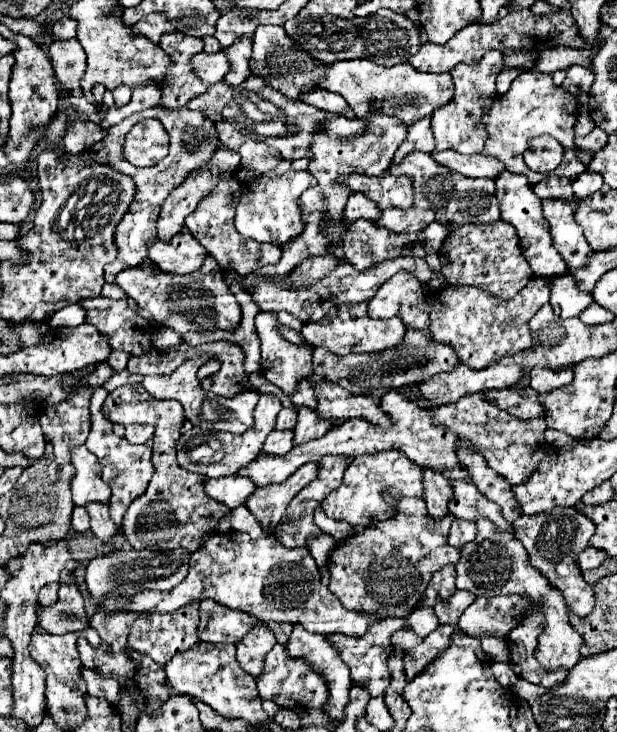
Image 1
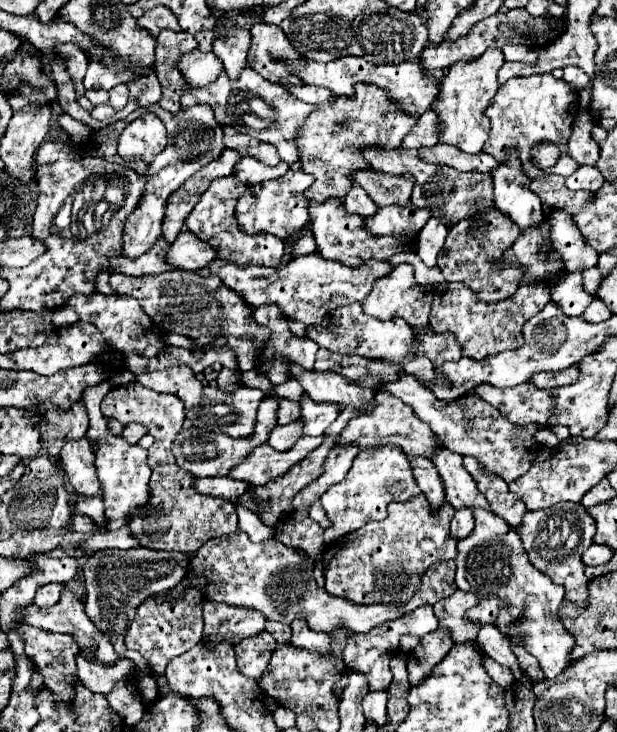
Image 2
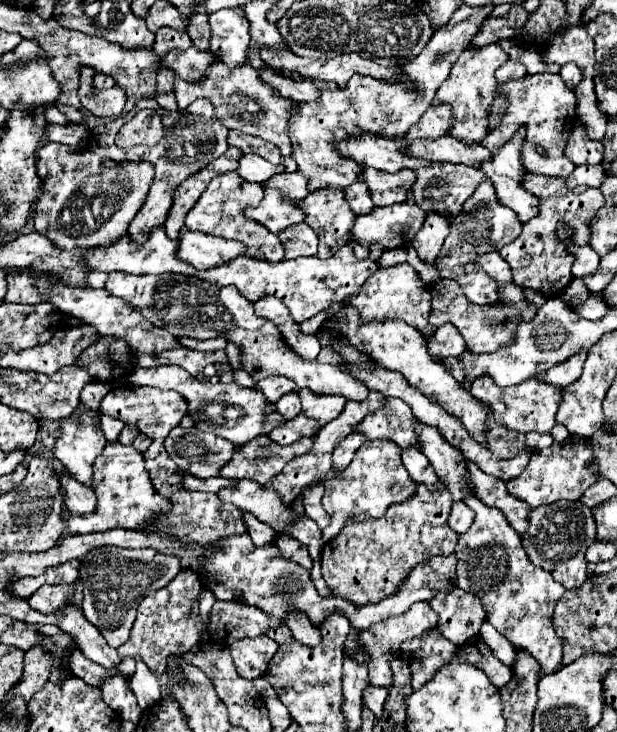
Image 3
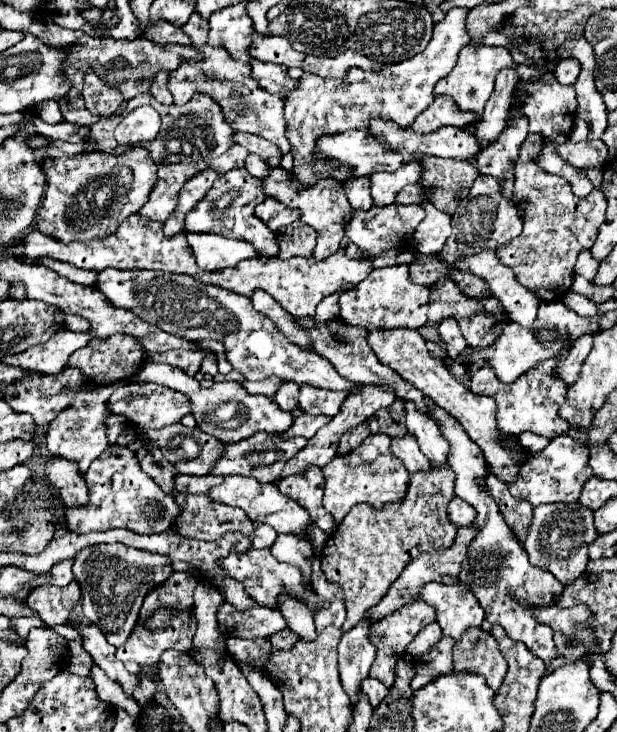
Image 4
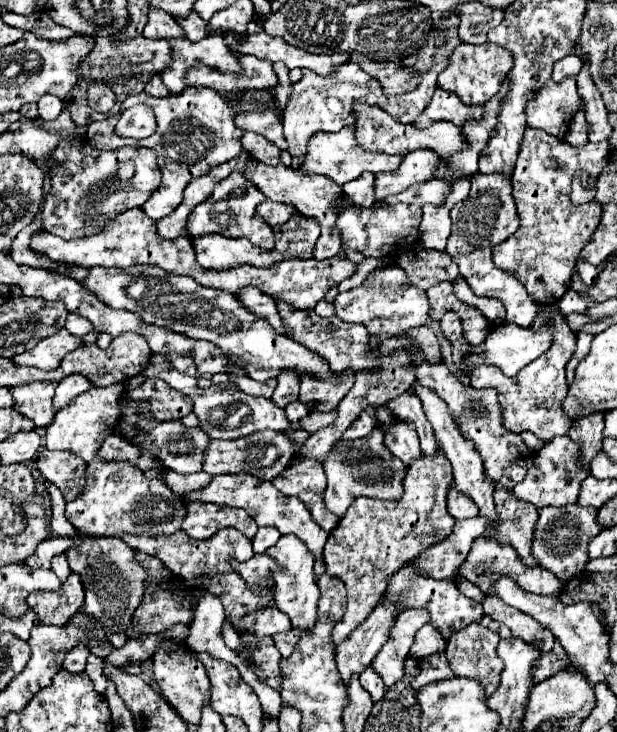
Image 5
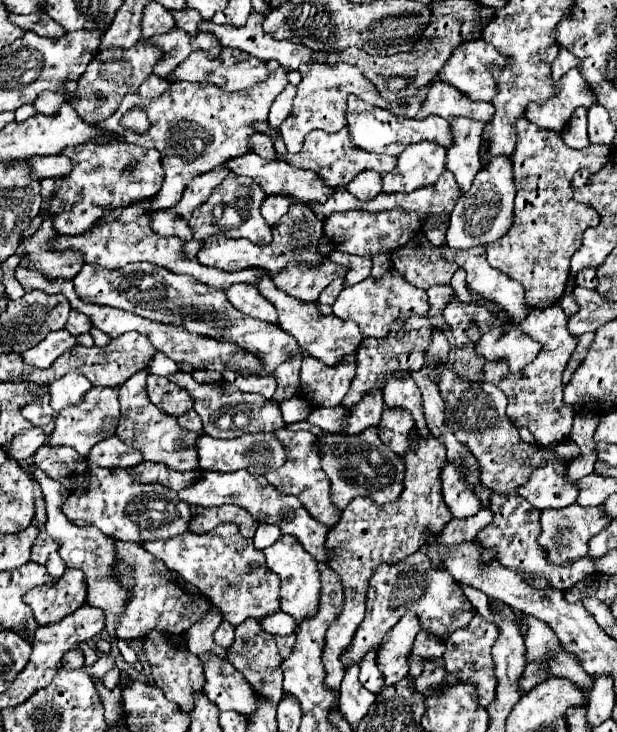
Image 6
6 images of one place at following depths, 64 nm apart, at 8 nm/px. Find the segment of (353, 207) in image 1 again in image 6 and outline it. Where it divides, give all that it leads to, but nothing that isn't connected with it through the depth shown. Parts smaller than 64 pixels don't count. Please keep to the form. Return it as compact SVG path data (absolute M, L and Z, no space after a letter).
M364 170L346 186L346 190L360 200L372 200L372 196L382 192L382 176L378 172Z

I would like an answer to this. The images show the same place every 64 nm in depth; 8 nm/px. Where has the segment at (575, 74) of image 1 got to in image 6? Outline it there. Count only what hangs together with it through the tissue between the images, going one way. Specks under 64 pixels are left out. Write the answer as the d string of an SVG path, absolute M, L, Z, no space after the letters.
M560 46L558 56L556 56L556 60L552 62L552 78L554 78L554 80L558 80L558 78L560 78L560 76L564 76L570 68L576 68L576 66L578 66L576 56L572 56L572 52L568 52L566 48L562 48L562 46Z

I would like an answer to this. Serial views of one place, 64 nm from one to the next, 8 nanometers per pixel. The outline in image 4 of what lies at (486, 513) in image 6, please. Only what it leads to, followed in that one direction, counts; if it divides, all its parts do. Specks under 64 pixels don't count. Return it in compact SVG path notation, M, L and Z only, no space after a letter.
M468 524L468 526L464 526L464 528L458 528L456 538L454 538L454 544L452 544L450 548L446 548L446 550L432 550L432 552L420 554L416 560L412 560L412 562L404 568L404 572L400 574L400 578L390 586L390 590L388 590L386 596L380 600L380 604L376 604L376 606L372 608L372 612L368 612L368 618L372 618L372 620L384 618L384 616L392 614L396 608L412 602L412 600L418 596L422 584L426 584L426 582L456 584L456 582L458 582L460 564L462 564L462 560L464 560L466 554L468 554L468 544L472 542L472 536L476 536L476 534L478 534L478 528L476 528L474 524Z

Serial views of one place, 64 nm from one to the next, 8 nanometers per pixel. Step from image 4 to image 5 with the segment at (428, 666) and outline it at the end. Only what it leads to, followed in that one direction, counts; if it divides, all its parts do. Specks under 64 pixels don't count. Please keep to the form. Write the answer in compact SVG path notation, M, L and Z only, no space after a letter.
M434 654L434 656L428 656L428 658L420 660L418 668L420 668L420 674L412 680L414 690L420 690L422 686L426 686L430 682L436 682L436 680L454 678L454 672L448 668L448 660L446 660L444 654Z

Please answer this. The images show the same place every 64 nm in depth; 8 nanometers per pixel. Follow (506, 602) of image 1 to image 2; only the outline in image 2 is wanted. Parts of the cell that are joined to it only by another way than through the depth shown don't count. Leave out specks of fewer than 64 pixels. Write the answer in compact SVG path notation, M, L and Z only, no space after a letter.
M496 598L480 600L480 604L472 608L472 612L468 612L468 618L478 624L494 624L500 606L502 606L502 600L496 600Z

